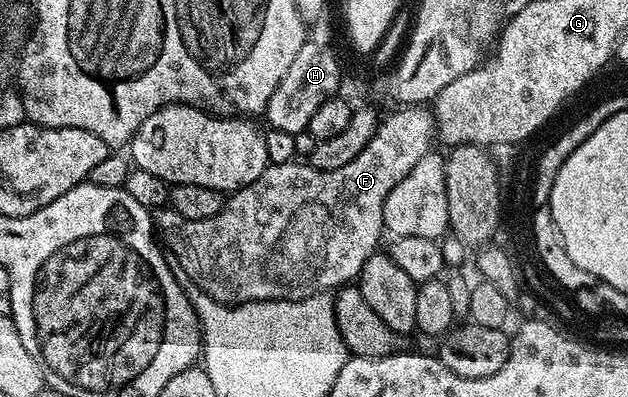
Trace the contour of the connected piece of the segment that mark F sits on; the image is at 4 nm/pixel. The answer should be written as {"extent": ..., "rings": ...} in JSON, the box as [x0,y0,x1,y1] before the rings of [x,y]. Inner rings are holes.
{"extent":[154,107,436,305],"rings":[[[400,107],[377,124],[376,133],[346,167],[318,171],[299,160],[267,165],[254,183],[235,190],[218,215],[210,219],[182,219],[171,207],[155,210],[154,229],[175,264],[197,285],[201,293],[224,305],[245,305],[251,301],[304,301],[316,293],[335,291],[360,276],[363,265],[377,252],[376,244],[384,228],[386,195],[406,175],[410,167],[433,148],[436,119],[424,107]]]}

